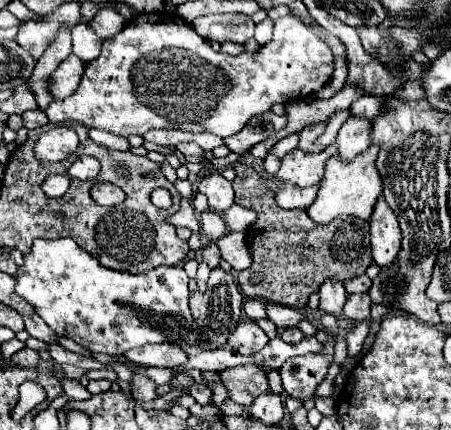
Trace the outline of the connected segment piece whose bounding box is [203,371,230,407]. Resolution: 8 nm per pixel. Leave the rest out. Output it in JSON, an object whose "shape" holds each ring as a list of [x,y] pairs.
{"shape":[[[204,371],[204,378],[208,381],[207,387],[212,391],[213,404],[217,407],[221,406],[223,402],[230,399],[227,390],[221,383],[219,376],[216,372]]]}

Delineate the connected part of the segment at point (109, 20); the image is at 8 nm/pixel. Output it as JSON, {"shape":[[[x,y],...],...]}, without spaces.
{"shape":[[[104,7],[98,17],[92,21],[92,29],[96,31],[96,35],[100,37],[100,41],[110,41],[116,33],[120,33],[126,25],[126,19],[122,15],[118,15],[116,11],[112,11],[110,7]]]}

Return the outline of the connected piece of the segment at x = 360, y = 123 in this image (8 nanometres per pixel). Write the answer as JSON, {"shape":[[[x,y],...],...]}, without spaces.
{"shape":[[[348,117],[348,121],[342,125],[336,145],[342,161],[352,161],[360,153],[364,153],[370,147],[370,121],[368,119],[358,119],[358,117]]]}

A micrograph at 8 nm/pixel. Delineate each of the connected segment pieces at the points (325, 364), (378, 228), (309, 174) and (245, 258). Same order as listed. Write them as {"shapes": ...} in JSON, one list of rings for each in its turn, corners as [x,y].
{"shapes":[[[[334,339],[330,343],[324,343],[324,353],[290,357],[290,361],[286,361],[286,365],[282,365],[280,369],[286,393],[300,401],[312,397],[318,383],[328,373],[332,355],[334,355]]],[[[378,197],[378,205],[374,205],[374,213],[370,217],[370,247],[374,263],[378,267],[390,265],[400,251],[400,241],[402,233],[398,227],[398,219],[386,205],[384,197]]],[[[300,149],[290,151],[280,169],[276,171],[276,183],[292,183],[296,187],[312,187],[318,185],[324,173],[324,163],[330,155],[326,153],[306,153]]],[[[226,233],[224,237],[220,237],[216,241],[220,255],[224,261],[228,261],[232,265],[234,271],[244,271],[250,267],[252,257],[246,245],[246,235],[244,233]]]]}

